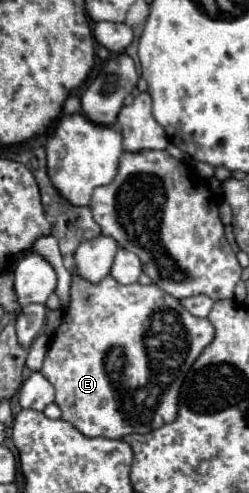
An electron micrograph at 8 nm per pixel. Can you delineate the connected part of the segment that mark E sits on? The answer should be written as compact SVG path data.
M73 271L73 287L71 287L71 299L73 303L69 305L69 311L65 311L63 315L63 321L59 325L59 329L53 333L51 337L51 345L49 345L49 351L47 351L47 357L43 361L43 367L41 367L41 373L53 383L53 387L57 389L57 395L55 395L55 403L61 407L63 415L61 419L63 421L69 421L73 423L85 437L93 439L93 437L109 437L109 439L121 439L125 435L131 435L131 433L151 433L159 427L163 427L165 423L171 423L173 419L177 419L177 413L179 413L179 405L177 405L177 399L179 399L179 389L181 389L181 383L185 379L185 371L187 367L191 367L189 363L193 363L197 359L197 355L201 355L201 351L213 341L213 325L207 317L195 317L195 315L189 315L175 297L167 295L165 291L161 291L157 285L139 285L139 283L133 283L133 285L121 285L117 283L113 277L105 277L101 283L97 285L91 285L87 283L85 279L81 279L75 271Z

